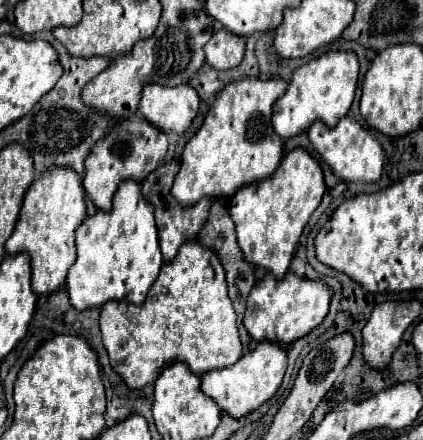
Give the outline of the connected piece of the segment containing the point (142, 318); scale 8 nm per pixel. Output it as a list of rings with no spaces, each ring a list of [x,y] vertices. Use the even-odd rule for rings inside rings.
[[[188,241],[172,263],[164,263],[142,305],[108,301],[100,311],[100,331],[112,369],[130,389],[154,383],[174,361],[182,361],[194,375],[234,365],[242,357],[236,313],[226,289],[224,267],[214,251]]]

